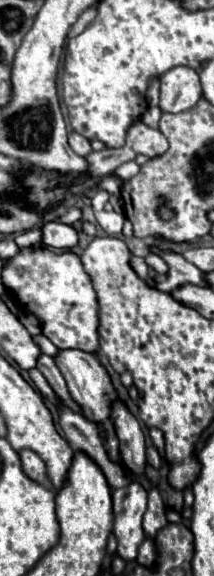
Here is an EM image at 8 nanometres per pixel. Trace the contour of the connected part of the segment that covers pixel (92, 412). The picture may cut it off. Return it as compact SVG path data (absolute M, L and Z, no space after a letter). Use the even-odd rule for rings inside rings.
M60 350L60 354L54 358L54 362L56 362L56 366L60 368L60 372L64 374L70 394L72 394L74 400L82 406L84 416L100 428L102 440L104 440L104 446L106 446L110 458L112 458L112 460L120 460L118 440L116 440L114 428L112 428L112 420L110 420L110 402L116 400L116 390L114 390L114 386L112 386L112 382L110 382L110 376L108 376L106 370L104 370L104 366L100 364L100 360L98 360L94 354L88 354L88 352Z

